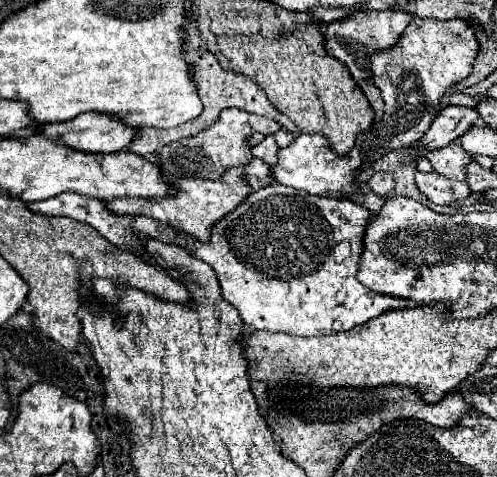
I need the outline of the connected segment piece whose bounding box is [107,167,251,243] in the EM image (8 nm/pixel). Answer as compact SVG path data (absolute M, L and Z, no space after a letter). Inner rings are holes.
M233 167L229 171L225 171L223 179L219 181L211 181L211 179L177 179L175 185L179 189L179 193L175 197L121 197L121 199L113 199L107 201L107 207L117 213L117 215L145 215L151 217L155 221L173 225L175 229L181 229L189 235L193 235L199 241L209 241L211 237L211 229L213 225L225 217L225 213L231 213L235 209L235 205L241 205L241 201L245 201L245 197L251 193L249 183L243 179L245 171L241 167Z

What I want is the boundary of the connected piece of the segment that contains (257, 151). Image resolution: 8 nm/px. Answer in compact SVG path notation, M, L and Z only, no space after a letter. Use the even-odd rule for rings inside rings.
M267 135L259 145L253 147L253 157L263 159L269 165L277 165L277 151L279 151L279 147L277 147L273 135Z

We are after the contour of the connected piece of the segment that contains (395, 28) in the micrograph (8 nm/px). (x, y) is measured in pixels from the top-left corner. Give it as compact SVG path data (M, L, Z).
M361 9L353 15L345 17L343 21L333 21L329 27L325 27L325 49L335 59L345 63L353 75L355 81L369 79L371 77L371 55L375 51L385 51L393 45L397 45L401 33L411 23L413 15L405 11L373 11L373 9Z

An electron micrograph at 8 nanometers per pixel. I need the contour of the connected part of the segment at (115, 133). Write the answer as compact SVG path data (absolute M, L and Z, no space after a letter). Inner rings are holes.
M81 113L79 117L71 119L71 121L63 121L63 123L47 123L41 127L41 133L49 139L61 139L65 141L69 147L85 151L85 153L115 153L121 149L127 149L131 145L131 141L137 135L137 127L131 127L123 121L119 121L119 117L113 115L101 115L101 113Z

